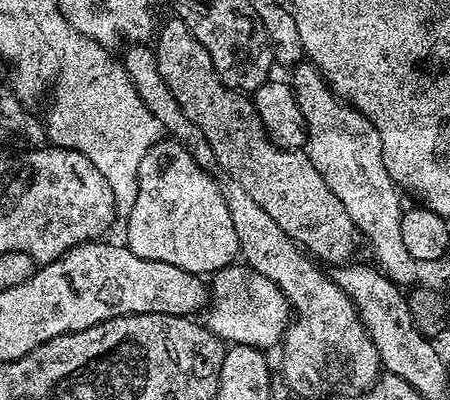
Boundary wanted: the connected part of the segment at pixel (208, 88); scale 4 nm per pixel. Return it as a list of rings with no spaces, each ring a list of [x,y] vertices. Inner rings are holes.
[[[170,17],[165,23],[165,28],[158,30],[155,35],[155,50],[157,52],[157,60],[159,61],[159,73],[161,79],[167,85],[167,89],[171,89],[171,93],[175,97],[175,101],[179,101],[179,109],[183,112],[192,123],[199,125],[199,129],[203,129],[203,137],[207,137],[207,145],[211,145],[211,153],[215,153],[215,161],[220,170],[225,170],[224,174],[230,179],[239,181],[239,185],[243,185],[243,190],[255,200],[255,205],[259,205],[259,209],[263,209],[263,213],[267,213],[273,220],[275,225],[279,225],[279,229],[283,229],[283,233],[287,233],[291,238],[301,246],[306,252],[313,255],[314,258],[339,265],[348,262],[357,245],[359,243],[359,232],[355,221],[351,221],[347,209],[343,209],[343,201],[339,201],[339,197],[335,197],[335,193],[331,193],[327,181],[323,181],[323,177],[319,177],[319,169],[315,169],[315,165],[309,160],[308,154],[301,149],[282,149],[270,139],[267,129],[263,125],[263,121],[259,117],[259,113],[255,109],[252,98],[246,92],[236,91],[233,87],[229,87],[219,77],[219,73],[215,69],[215,65],[211,61],[211,53],[207,53],[207,49],[203,49],[203,45],[199,41],[199,37],[195,37],[195,33],[191,33],[191,29],[187,29],[187,25],[183,20],[176,17]]]

